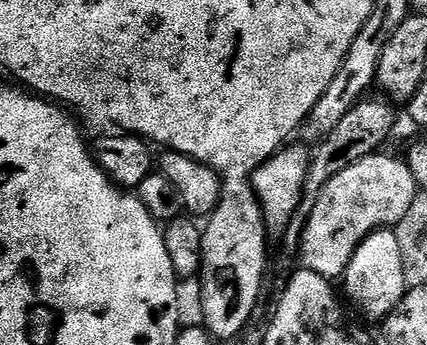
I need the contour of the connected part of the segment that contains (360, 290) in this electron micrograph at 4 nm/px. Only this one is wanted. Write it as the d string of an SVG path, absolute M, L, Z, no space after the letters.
M376 230L356 248L355 255L342 278L352 301L368 317L387 319L410 288L410 278L404 271L402 251L395 230Z

